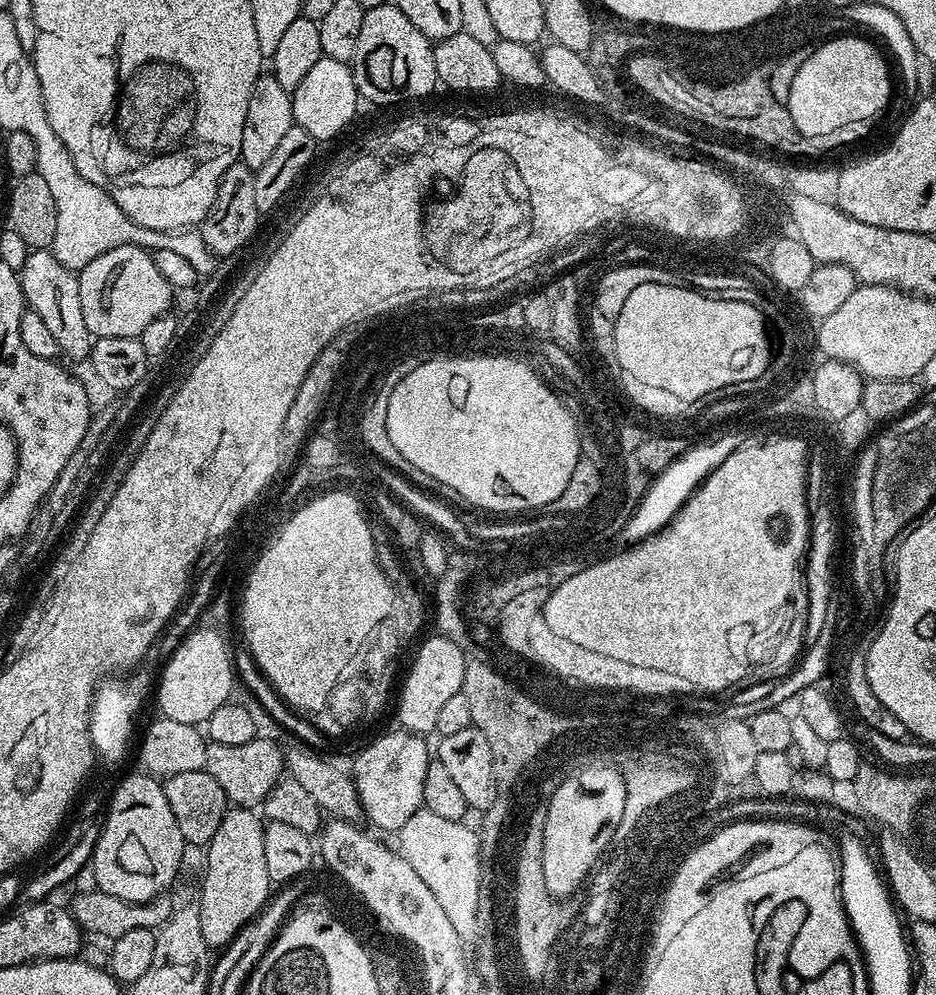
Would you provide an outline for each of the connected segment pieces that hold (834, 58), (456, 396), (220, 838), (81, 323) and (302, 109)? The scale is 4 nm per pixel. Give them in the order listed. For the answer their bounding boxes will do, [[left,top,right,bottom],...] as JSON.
[[790,36,894,132],[386,356,580,514],[198,807,273,950],[19,250,94,361],[291,55,358,142]]

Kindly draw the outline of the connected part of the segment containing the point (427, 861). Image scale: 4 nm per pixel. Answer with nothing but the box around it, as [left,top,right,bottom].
[398,807,479,936]

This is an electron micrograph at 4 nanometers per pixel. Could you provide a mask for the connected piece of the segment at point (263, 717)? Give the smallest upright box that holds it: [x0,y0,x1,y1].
[228,682,364,822]

